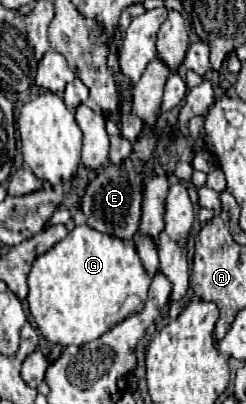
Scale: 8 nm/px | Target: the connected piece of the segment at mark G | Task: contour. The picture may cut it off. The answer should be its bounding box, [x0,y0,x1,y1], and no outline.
[29,226,149,346]

